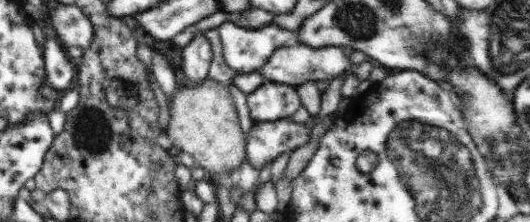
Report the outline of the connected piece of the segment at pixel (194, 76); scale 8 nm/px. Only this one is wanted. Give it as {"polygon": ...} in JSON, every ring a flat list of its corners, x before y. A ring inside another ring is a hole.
{"polygon":[[197,34,182,50,184,79,186,79,188,87,199,85,201,81,205,81,205,77,209,73,209,64,213,58,212,46,205,34]]}

